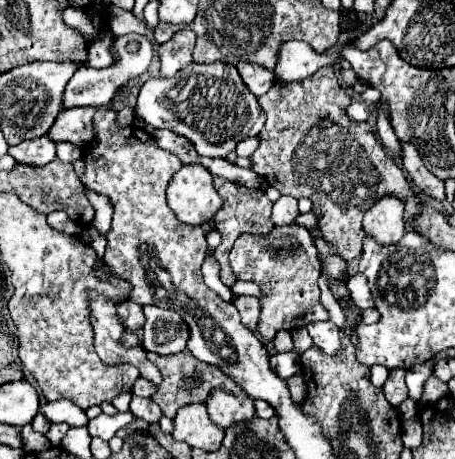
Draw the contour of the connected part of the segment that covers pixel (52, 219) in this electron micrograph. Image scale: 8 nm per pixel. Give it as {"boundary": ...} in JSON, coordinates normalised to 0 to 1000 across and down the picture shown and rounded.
{"boundary":[[[119,460],[105,466],[103,484],[112,495],[152,512],[169,512],[176,508],[174,490],[154,479],[143,460]]]}

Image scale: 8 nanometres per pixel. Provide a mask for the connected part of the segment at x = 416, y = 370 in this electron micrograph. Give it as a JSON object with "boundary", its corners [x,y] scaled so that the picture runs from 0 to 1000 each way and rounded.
{"boundary":[[[938,786],[930,795],[912,795],[895,808],[895,847],[899,847],[899,865],[912,869],[916,891],[925,887],[925,852],[930,852],[930,834],[934,826],[952,813],[952,786]]]}

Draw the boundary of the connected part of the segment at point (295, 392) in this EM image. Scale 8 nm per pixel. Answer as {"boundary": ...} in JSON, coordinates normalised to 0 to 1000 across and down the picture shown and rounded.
{"boundary":[[[648,813],[631,826],[631,839],[635,839],[635,852],[640,852],[640,869],[644,878],[657,887],[666,882],[666,874],[675,869],[675,843],[666,834],[666,817],[662,813]]]}

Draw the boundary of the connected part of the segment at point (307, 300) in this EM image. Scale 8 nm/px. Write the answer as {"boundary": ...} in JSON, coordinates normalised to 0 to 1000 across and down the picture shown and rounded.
{"boundary":[[[640,486],[604,490],[587,512],[534,508],[516,525],[503,551],[503,569],[521,612],[560,612],[578,630],[578,643],[569,647],[574,691],[565,704],[565,721],[578,739],[596,743],[618,717],[640,721],[670,712],[684,699],[719,695],[719,678],[701,660],[697,603],[705,582],[697,564],[697,538],[670,495]]]}

